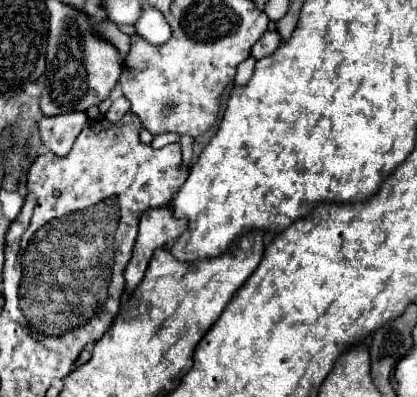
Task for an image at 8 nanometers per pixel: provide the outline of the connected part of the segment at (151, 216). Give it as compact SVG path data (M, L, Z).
M169 207L149 209L139 223L139 233L133 249L133 257L125 269L125 293L135 291L147 271L147 265L157 249L167 249L175 239L179 239L181 231L185 231L187 223L183 219L175 219Z

